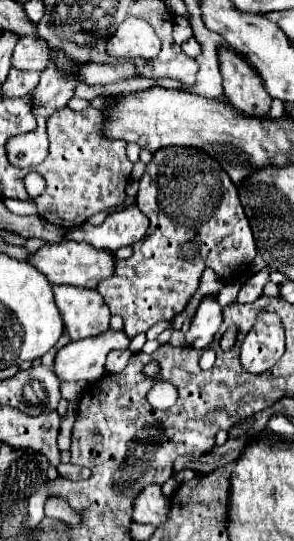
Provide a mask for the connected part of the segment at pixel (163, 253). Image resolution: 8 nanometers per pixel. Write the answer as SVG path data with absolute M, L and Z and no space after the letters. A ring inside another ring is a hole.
M170 146L164 150L156 150L152 160L146 164L146 172L140 178L140 190L136 196L138 208L148 216L150 228L144 236L144 242L136 242L134 254L128 260L116 262L114 276L102 280L98 284L98 292L104 296L112 314L120 314L124 320L124 332L132 340L138 334L144 334L158 322L172 320L180 312L186 310L190 298L196 294L200 286L202 272L212 268L220 280L232 282L230 274L224 274L224 266L240 266L252 264L256 258L256 242L238 200L238 192L230 176L222 170L222 166L210 156L196 148ZM228 236L236 236L236 250L222 250L222 242Z

